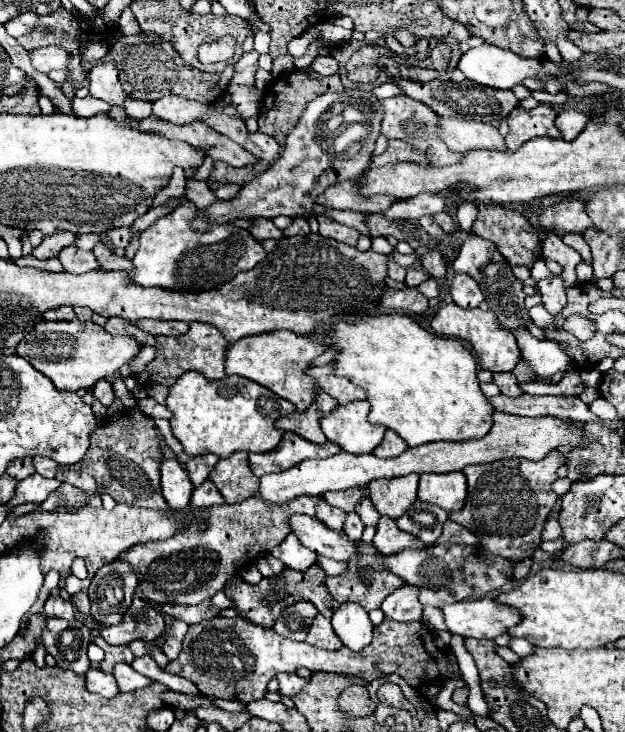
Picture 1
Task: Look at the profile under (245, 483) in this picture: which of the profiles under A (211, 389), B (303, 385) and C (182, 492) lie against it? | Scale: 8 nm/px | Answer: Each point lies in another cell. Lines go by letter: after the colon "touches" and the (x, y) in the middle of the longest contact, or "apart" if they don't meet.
A: touches (234, 451)
B: apart
C: apart

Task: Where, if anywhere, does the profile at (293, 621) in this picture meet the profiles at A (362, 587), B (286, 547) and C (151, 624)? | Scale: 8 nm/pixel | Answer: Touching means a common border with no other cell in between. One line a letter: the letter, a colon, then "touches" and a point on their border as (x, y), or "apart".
A: apart
B: apart
C: apart

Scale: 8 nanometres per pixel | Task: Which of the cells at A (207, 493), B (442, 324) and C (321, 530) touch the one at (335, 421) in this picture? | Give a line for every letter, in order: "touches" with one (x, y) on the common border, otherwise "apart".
A: apart
B: apart
C: apart

